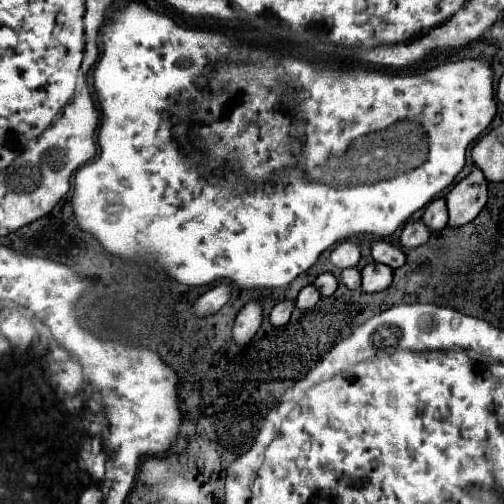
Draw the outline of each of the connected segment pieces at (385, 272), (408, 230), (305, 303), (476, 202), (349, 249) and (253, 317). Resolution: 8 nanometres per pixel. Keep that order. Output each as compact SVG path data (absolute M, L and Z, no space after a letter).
M366 264L362 268L362 290L364 292L380 292L386 290L392 282L392 268L384 264Z
M416 220L416 222L408 222L404 228L402 228L402 234L400 234L400 242L402 246L408 246L408 248L414 248L414 246L420 246L428 240L430 236L430 230L426 228L426 224L422 220Z
M310 284L310 286L306 286L306 288L300 290L300 294L296 298L296 308L300 308L300 310L306 312L306 310L314 308L318 300L320 300L320 292L318 292L318 288L314 284Z
M474 166L474 170L464 180L460 180L446 196L450 212L448 226L456 228L472 222L486 204L486 192L488 192L488 182L482 170Z
M352 240L338 242L336 248L330 254L330 260L340 270L350 268L350 266L356 266L358 260L360 260L360 246L356 242L352 242Z
M250 300L236 316L234 322L234 342L236 344L248 344L252 336L258 332L262 324L262 304L258 300Z

